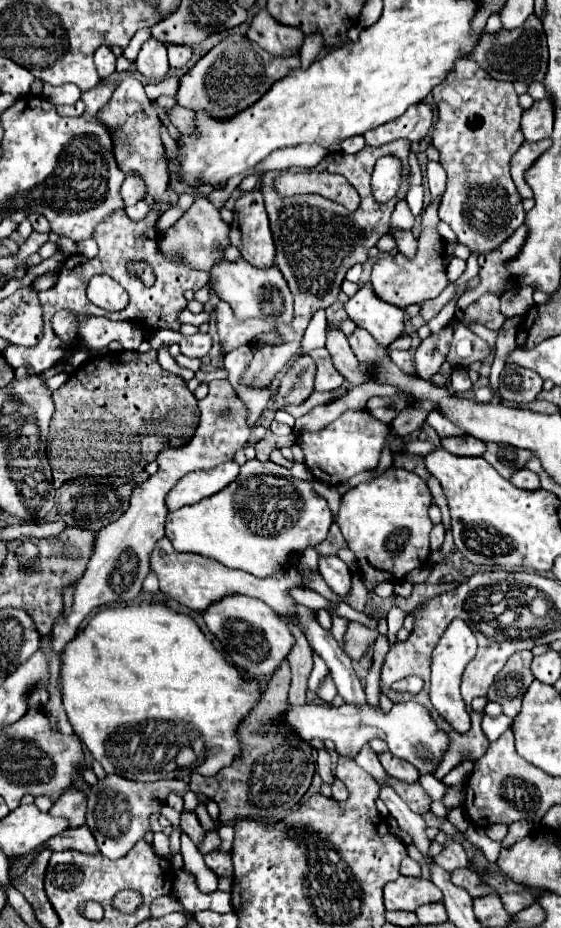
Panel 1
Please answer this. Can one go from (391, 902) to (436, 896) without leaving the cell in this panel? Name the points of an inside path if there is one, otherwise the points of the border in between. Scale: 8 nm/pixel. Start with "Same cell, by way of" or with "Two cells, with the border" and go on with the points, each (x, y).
Same cell, by way of (412, 893)

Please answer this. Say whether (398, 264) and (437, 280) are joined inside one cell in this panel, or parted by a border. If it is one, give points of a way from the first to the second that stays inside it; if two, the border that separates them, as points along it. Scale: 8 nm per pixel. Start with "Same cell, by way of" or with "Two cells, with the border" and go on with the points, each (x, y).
Same cell, by way of (418, 275)

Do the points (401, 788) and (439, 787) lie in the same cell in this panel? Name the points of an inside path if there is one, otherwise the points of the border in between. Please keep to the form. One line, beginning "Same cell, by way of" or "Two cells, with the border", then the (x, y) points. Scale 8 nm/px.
Two cells, with the border (418, 780), (421, 786), (425, 789), (425, 792), (427, 792), (427, 794), (432, 798), (432, 801)

